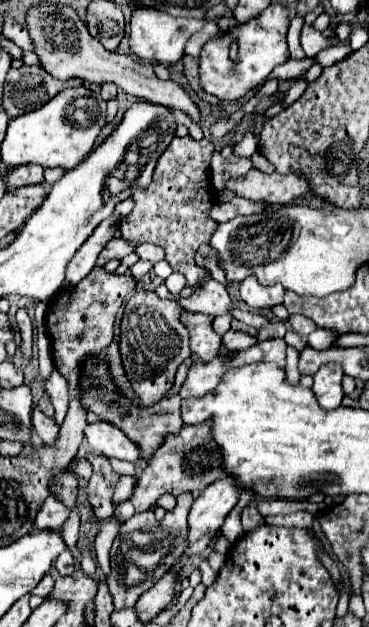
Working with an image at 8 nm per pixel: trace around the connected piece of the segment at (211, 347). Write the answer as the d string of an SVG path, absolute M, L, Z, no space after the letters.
M182 315L180 321L190 333L190 349L200 361L212 361L220 351L220 335L212 329L212 319L208 315Z

